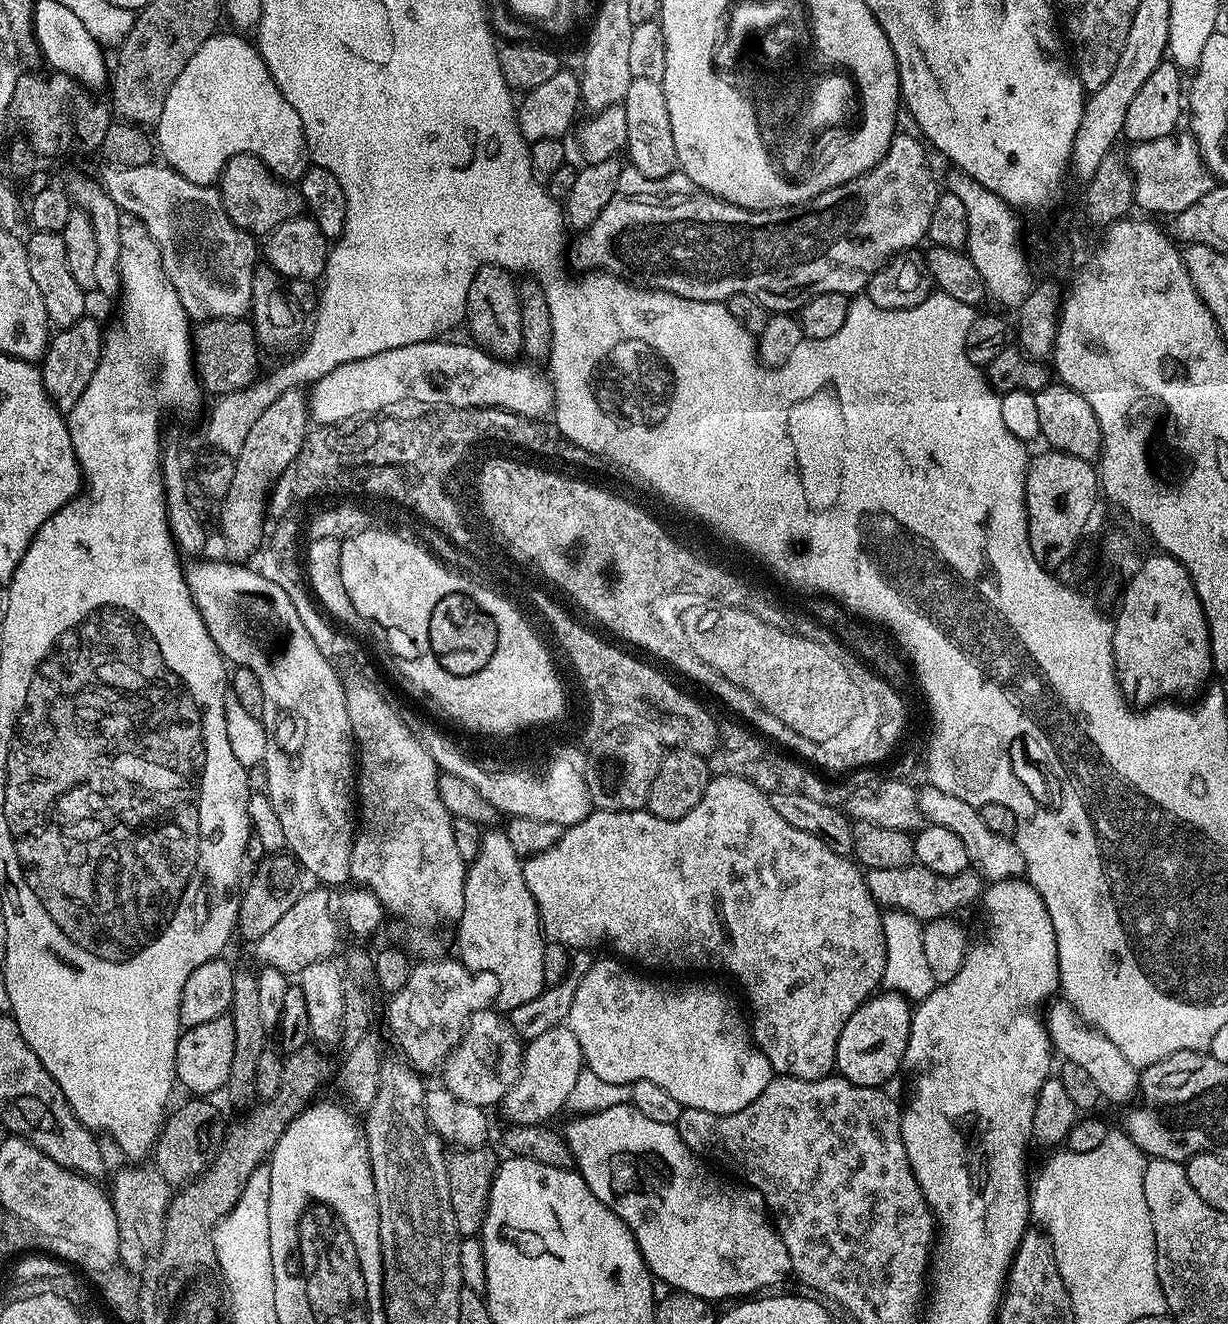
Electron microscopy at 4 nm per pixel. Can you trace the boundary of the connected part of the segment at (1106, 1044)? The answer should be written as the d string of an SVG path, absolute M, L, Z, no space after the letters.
M1053 999L1047 1005L1046 1011L1048 1011L1048 1016L1046 1012L1048 1040L1052 1043L1055 1055L1061 1061L1082 1066L1082 1070L1090 1074L1094 1086L1098 1086L1100 1095L1105 1101L1127 1105L1137 1095L1140 1084L1140 1072L1136 1065L1131 1064L1126 1054L1122 1054L1122 1050L1118 1050L1118 1046L1114 1046L1114 1042L1110 1042L1097 1028L1085 1024L1067 1000Z

